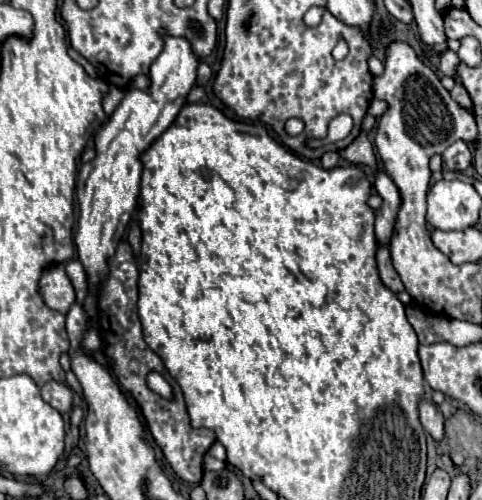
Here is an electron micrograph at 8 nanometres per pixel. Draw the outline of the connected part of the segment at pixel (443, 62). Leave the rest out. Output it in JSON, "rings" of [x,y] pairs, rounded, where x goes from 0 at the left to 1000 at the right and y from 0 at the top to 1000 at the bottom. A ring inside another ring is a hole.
{"rings":[[[925,100],[925,104],[921,104],[921,116],[913,116],[913,144],[917,144],[921,152],[942,156],[946,168],[954,168],[950,128],[954,128],[954,116],[950,116],[950,108],[938,104],[938,100]]]}

